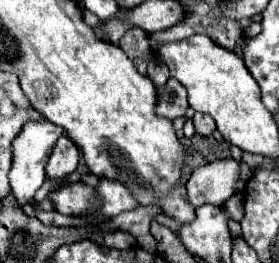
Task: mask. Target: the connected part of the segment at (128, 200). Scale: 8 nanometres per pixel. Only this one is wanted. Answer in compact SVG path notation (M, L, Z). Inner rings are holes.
M101 179L99 187L97 187L99 197L103 199L103 205L99 209L99 213L105 213L109 217L115 217L123 211L131 211L135 209L139 203L133 199L133 195L129 193L129 189L125 189L121 183L117 181L109 181L109 179Z

